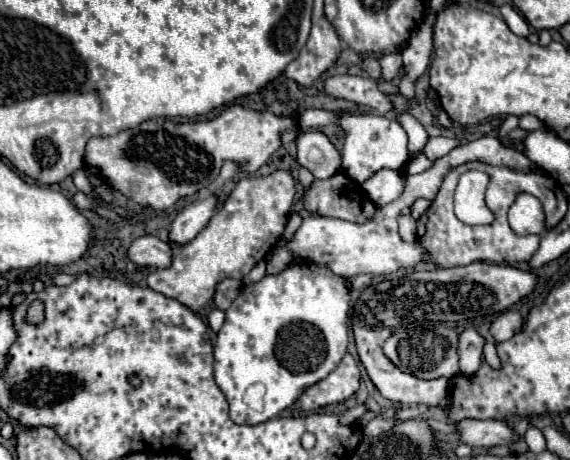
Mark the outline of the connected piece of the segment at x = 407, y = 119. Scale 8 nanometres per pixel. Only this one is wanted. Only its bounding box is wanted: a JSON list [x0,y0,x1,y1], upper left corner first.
[398,112,428,154]

